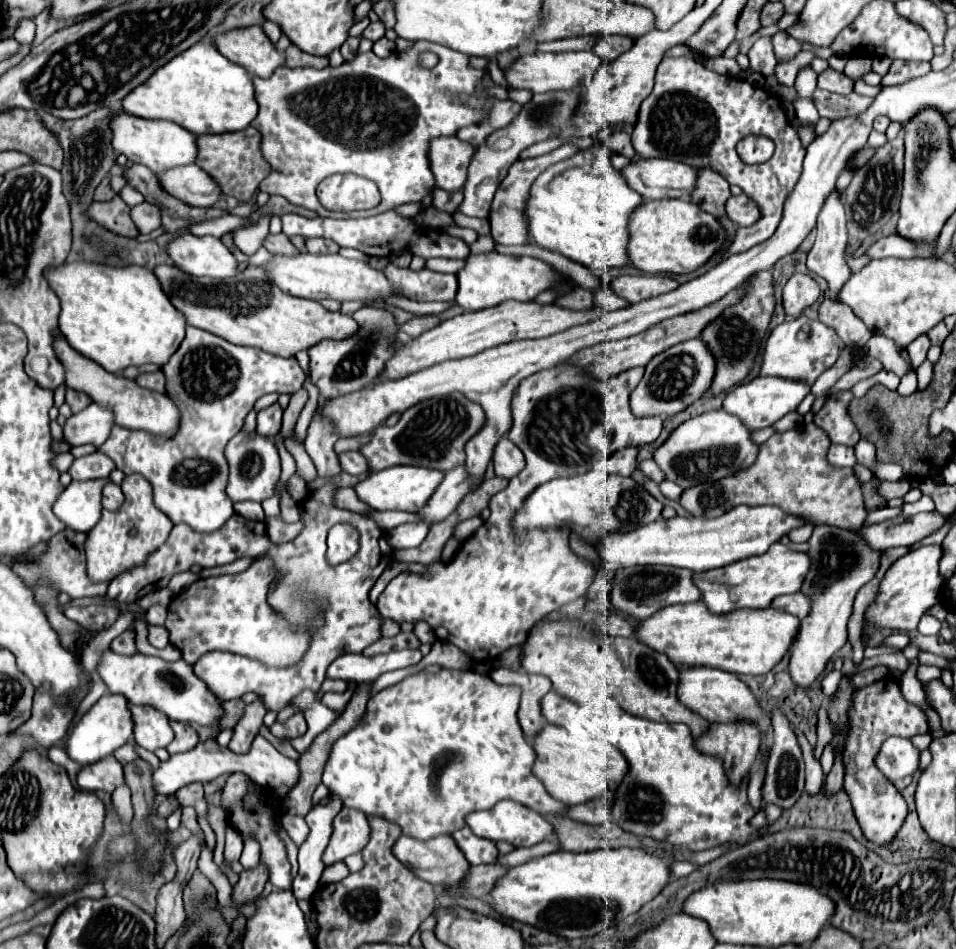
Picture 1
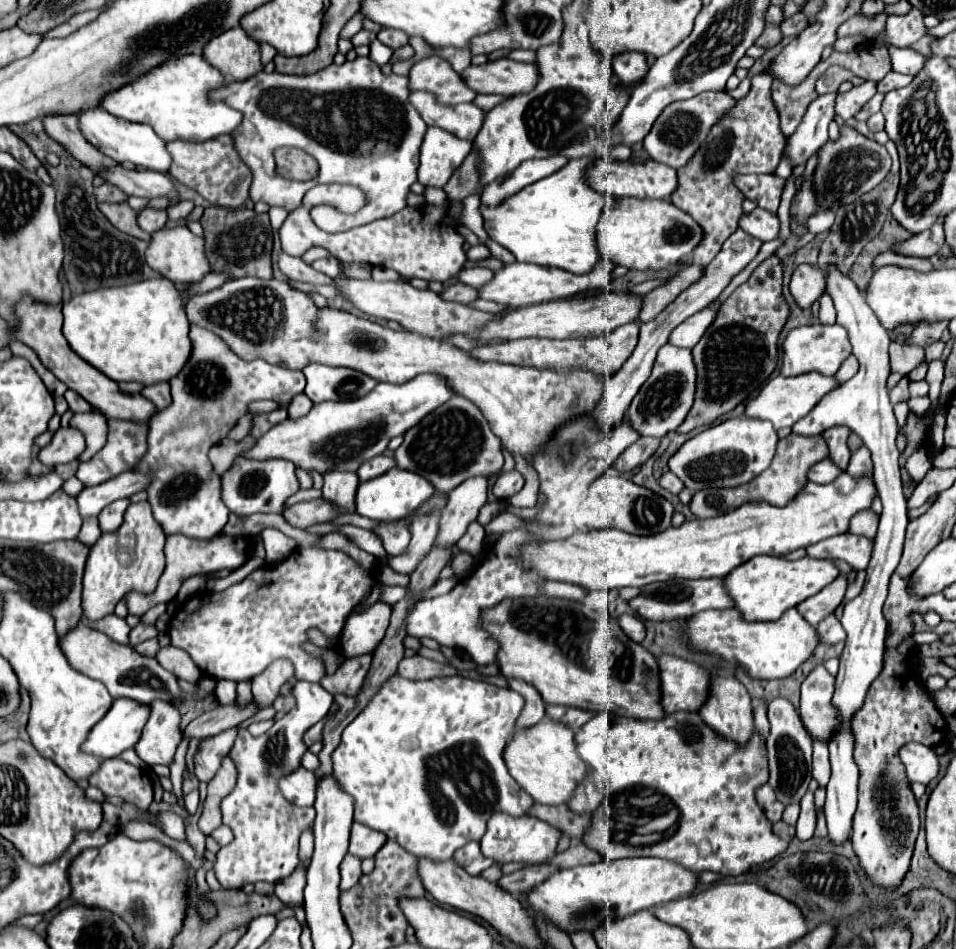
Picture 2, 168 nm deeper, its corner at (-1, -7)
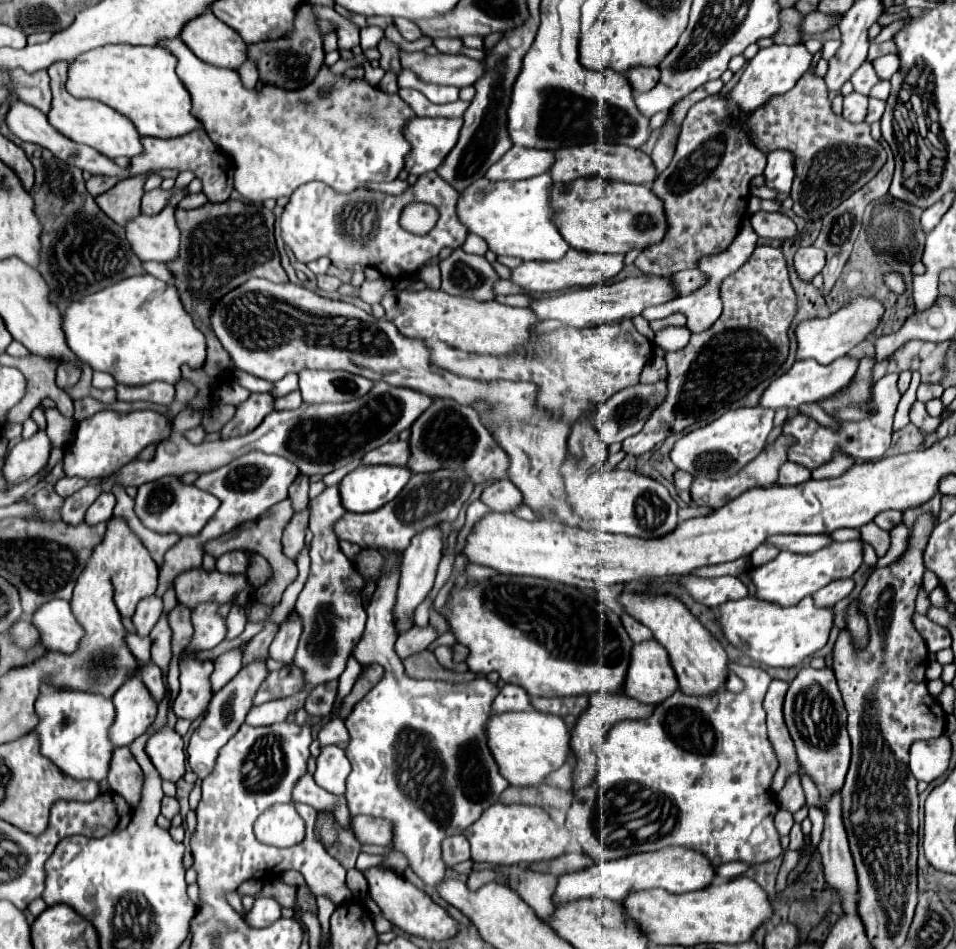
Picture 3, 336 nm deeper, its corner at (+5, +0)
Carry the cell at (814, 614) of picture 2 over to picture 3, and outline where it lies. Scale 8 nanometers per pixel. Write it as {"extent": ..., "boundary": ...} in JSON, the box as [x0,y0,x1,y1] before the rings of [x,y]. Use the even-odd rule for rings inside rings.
{"extent":[813,579,855,607],"boundary":[[[839,579],[829,583],[827,587],[819,589],[817,593],[813,593],[813,601],[817,607],[833,607],[837,601],[849,597],[849,593],[853,591],[855,581],[853,579]]]}

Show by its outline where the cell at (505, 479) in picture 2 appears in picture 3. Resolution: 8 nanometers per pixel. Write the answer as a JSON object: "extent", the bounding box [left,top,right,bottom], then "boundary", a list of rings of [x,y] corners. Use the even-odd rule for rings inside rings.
{"extent":[479,481,523,513],"boundary":[[[493,481],[493,483],[489,483],[483,489],[479,499],[491,511],[499,511],[499,513],[511,513],[523,503],[519,489],[511,481]]]}

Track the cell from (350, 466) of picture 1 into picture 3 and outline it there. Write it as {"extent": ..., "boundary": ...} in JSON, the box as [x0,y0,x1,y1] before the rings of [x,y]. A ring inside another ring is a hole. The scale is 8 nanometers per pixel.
{"extent":[363,441,411,467],"boundary":[[[391,441],[391,443],[381,445],[379,449],[369,451],[363,457],[363,463],[365,465],[399,465],[399,467],[405,467],[409,453],[411,451],[407,447],[407,441]]]}

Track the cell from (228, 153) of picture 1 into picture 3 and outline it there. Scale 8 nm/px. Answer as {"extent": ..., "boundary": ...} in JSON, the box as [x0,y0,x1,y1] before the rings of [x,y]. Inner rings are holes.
{"extent":[129,129,233,203],"boundary":[[[203,129],[191,131],[181,137],[173,137],[173,139],[141,137],[141,143],[143,143],[143,151],[139,155],[131,157],[131,165],[129,165],[131,175],[159,171],[159,169],[179,169],[179,171],[189,169],[195,173],[195,177],[199,177],[203,181],[203,193],[207,195],[209,201],[221,203],[221,201],[229,199],[229,195],[233,191],[233,183],[231,183],[233,161],[215,143],[211,143],[211,139],[207,137],[207,133]]]}

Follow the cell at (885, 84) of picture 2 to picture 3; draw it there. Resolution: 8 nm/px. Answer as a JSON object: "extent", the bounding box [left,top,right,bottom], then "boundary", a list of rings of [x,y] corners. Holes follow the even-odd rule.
{"extent":[849,61,879,95],"boundary":[[[865,61],[865,63],[855,71],[855,75],[851,75],[849,81],[853,83],[853,89],[855,89],[857,93],[861,93],[861,95],[869,95],[871,87],[873,87],[875,83],[879,83],[879,79],[877,79],[877,75],[875,75],[875,69],[873,69],[873,65],[871,65],[869,61]]]}

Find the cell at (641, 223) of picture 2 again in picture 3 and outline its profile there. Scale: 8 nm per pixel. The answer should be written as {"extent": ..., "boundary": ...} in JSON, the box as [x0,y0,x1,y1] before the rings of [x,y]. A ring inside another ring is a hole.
{"extent":[551,177,667,253],"boundary":[[[599,177],[553,183],[551,209],[555,209],[555,225],[563,239],[581,251],[629,253],[631,249],[655,245],[667,233],[663,203],[645,185],[601,181]]]}

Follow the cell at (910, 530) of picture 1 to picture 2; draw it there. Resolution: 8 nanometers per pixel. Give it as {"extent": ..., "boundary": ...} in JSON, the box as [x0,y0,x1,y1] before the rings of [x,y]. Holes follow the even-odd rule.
{"extent":[807,532,873,570],"boundary":[[[849,532],[807,546],[807,554],[811,558],[841,558],[855,570],[867,568],[871,550],[873,550],[873,538],[861,538]]]}

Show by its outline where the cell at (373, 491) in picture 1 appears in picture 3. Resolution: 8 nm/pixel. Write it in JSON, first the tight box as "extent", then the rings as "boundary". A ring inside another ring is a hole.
{"extent":[339,465,411,513],"boundary":[[[361,465],[355,471],[347,473],[339,483],[343,507],[353,513],[377,511],[399,495],[399,491],[407,485],[409,477],[411,471],[407,467]]]}

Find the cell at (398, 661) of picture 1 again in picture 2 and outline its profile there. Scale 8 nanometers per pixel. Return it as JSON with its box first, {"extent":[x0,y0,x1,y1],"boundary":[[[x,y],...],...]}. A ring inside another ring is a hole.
{"extent":[169,548,377,682],"boundary":[[[317,548],[295,550],[273,568],[259,568],[251,572],[243,582],[233,584],[223,592],[201,592],[183,602],[169,622],[169,638],[173,646],[185,650],[191,656],[191,660],[205,676],[229,678],[235,682],[253,680],[257,674],[263,674],[265,668],[269,668],[275,660],[285,658],[293,664],[297,680],[321,682],[321,678],[327,674],[325,660],[305,650],[305,644],[311,642],[309,630],[317,628],[329,640],[337,640],[349,612],[363,600],[367,592],[371,592],[375,584],[377,580],[365,574],[343,552]]]}

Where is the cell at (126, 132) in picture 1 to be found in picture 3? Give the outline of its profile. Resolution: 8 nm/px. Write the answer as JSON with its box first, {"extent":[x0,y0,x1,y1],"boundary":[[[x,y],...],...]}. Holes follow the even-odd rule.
{"extent":[47,63,141,159],"boundary":[[[53,63],[49,67],[49,77],[51,77],[51,91],[53,91],[53,101],[51,101],[51,111],[47,113],[49,123],[61,133],[67,135],[75,143],[89,145],[97,149],[101,155],[107,155],[109,159],[115,157],[133,157],[139,155],[141,151],[141,137],[133,123],[115,109],[103,105],[101,101],[93,99],[77,99],[67,93],[65,89],[65,79],[67,79],[67,67],[69,63]]]}

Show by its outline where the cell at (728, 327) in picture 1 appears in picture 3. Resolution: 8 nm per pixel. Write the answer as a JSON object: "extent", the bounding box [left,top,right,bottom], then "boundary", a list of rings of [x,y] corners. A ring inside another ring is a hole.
{"extent":[623,245,797,455],"boundary":[[[757,245],[751,259],[747,259],[735,275],[723,279],[719,295],[723,301],[723,313],[715,325],[703,333],[691,335],[685,349],[665,355],[669,371],[667,399],[651,413],[637,435],[623,441],[625,453],[643,455],[669,435],[701,423],[701,417],[715,413],[717,405],[725,407],[745,397],[761,381],[773,377],[785,363],[789,355],[787,331],[797,313],[797,297],[789,283],[787,263],[781,249]]]}

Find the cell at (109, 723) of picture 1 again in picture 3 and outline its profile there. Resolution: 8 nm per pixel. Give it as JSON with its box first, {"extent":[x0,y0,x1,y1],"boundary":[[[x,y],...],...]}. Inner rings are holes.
{"extent":[111,679,157,747],"boundary":[[[129,679],[113,695],[113,705],[117,709],[117,717],[111,727],[111,741],[117,747],[131,745],[147,731],[157,715],[157,703],[151,699],[151,693],[143,687],[141,679]]]}

